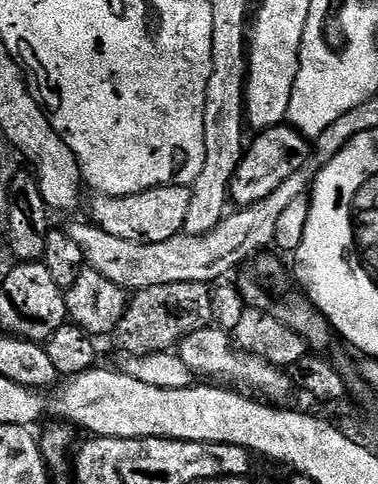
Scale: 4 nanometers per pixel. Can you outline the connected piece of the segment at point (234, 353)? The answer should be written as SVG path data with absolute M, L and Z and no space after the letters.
M207 324L201 328L195 328L190 331L189 334L186 335L185 338L182 339L176 346L176 353L180 360L184 360L184 364L188 364L188 368L193 371L195 374L202 376L202 374L208 374L210 376L214 376L216 380L222 380L218 378L232 378L236 382L243 382L246 386L252 386L256 390L264 390L268 394L272 394L274 396L278 396L280 394L286 394L289 390L292 390L292 383L288 377L287 371L285 369L279 368L277 366L272 365L268 360L264 360L260 356L256 356L255 354L246 354L244 351L239 350L237 346L234 344L233 337L227 331L219 329L218 326L214 324Z

